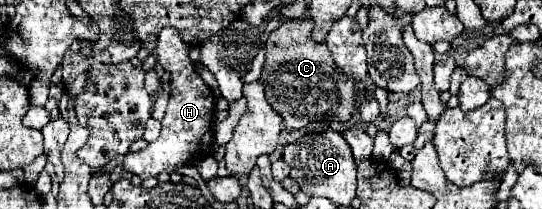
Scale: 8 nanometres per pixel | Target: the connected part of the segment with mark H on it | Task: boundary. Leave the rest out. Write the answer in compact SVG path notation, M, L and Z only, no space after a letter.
M164 28L158 36L156 50L158 64L162 64L170 72L170 100L166 108L166 116L162 120L162 132L158 140L148 144L140 152L128 152L126 156L114 158L108 164L112 170L116 164L122 164L124 170L140 176L142 180L158 176L160 172L172 172L178 164L198 164L212 148L212 118L214 118L214 94L204 84L204 80L194 72L192 60L188 58L188 44L182 42L178 30Z

